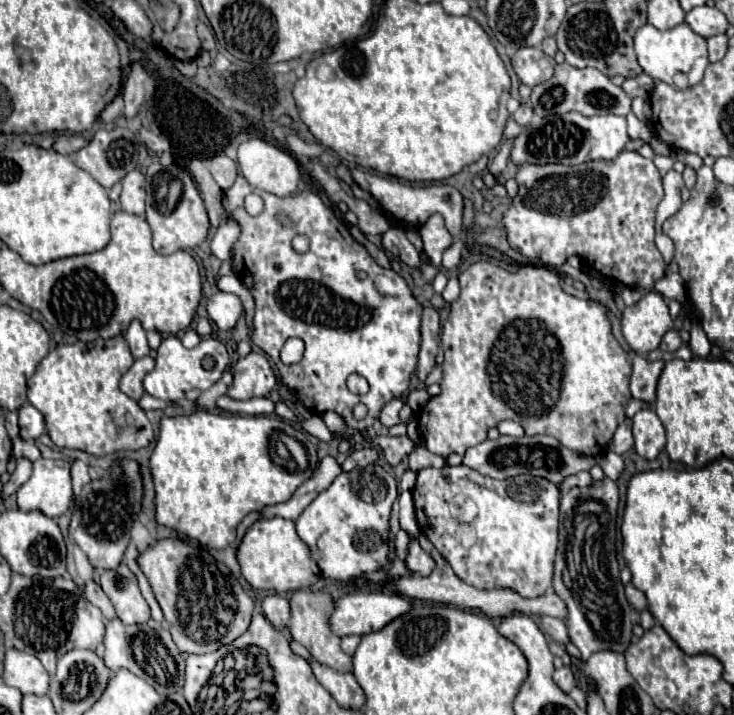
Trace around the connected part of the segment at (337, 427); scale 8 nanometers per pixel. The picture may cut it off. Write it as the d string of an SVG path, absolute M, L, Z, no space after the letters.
M326 413L326 415L324 415L324 423L326 423L326 427L328 427L332 433L340 433L340 431L346 429L342 417L338 417L336 413Z

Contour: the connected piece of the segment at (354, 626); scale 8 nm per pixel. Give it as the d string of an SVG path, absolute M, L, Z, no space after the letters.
M356 591L346 593L338 599L334 599L334 613L330 615L330 629L338 637L346 635L366 635L372 631L378 631L386 627L394 617L410 611L410 603L402 595L392 593L368 593L368 591Z

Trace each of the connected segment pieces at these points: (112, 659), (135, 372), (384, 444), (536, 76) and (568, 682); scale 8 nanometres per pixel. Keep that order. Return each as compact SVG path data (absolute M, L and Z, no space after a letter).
M112 619L106 623L106 637L104 637L104 645L106 645L106 653L104 653L104 663L112 669L128 669L132 673L136 673L138 677L146 679L148 683L154 683L144 669L136 663L134 653L132 653L132 639L134 635L140 631L138 625L124 625L120 619Z
M150 357L136 359L134 365L128 369L128 373L120 379L120 391L126 393L130 399L138 401L146 393L144 387L142 387L142 379L152 369L154 369L154 359L150 359Z
M380 437L378 447L382 447L384 457L390 465L400 463L404 455L408 455L414 449L414 441L410 437Z
M520 47L512 57L512 67L524 85L536 87L552 77L556 61L538 47Z
M562 667L562 669L556 669L554 671L554 681L556 681L556 685L564 691L564 693L570 693L570 689L574 687L574 673L572 673L572 669L570 667Z

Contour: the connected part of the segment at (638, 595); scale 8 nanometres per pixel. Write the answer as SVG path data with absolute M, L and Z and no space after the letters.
M628 583L628 585L626 585L626 597L628 597L630 607L634 607L634 609L642 611L642 609L646 607L646 597L644 597L644 593L642 593L642 591L638 591L632 583Z

